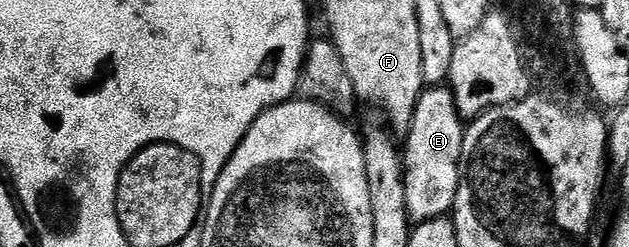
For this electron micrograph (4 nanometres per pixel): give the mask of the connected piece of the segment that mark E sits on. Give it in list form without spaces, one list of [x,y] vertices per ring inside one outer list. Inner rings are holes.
[[[433,86],[422,91],[405,138],[407,144],[403,146],[405,207],[414,223],[428,222],[431,218],[439,218],[452,211],[461,183],[464,131],[465,124],[455,104],[452,89]]]

